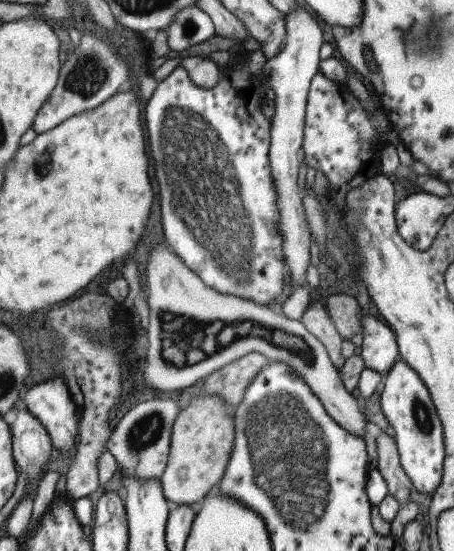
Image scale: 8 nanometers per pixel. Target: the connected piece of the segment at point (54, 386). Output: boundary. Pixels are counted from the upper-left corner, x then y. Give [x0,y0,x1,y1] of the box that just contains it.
[21,377,79,453]

